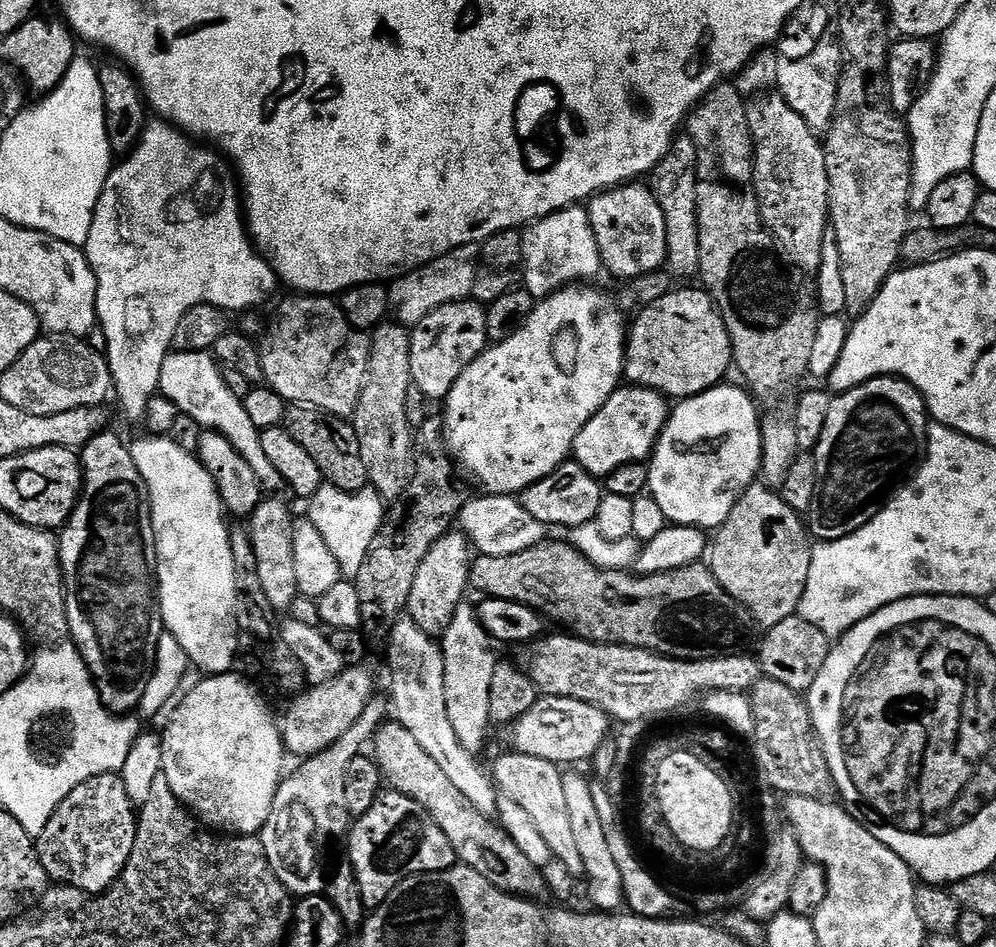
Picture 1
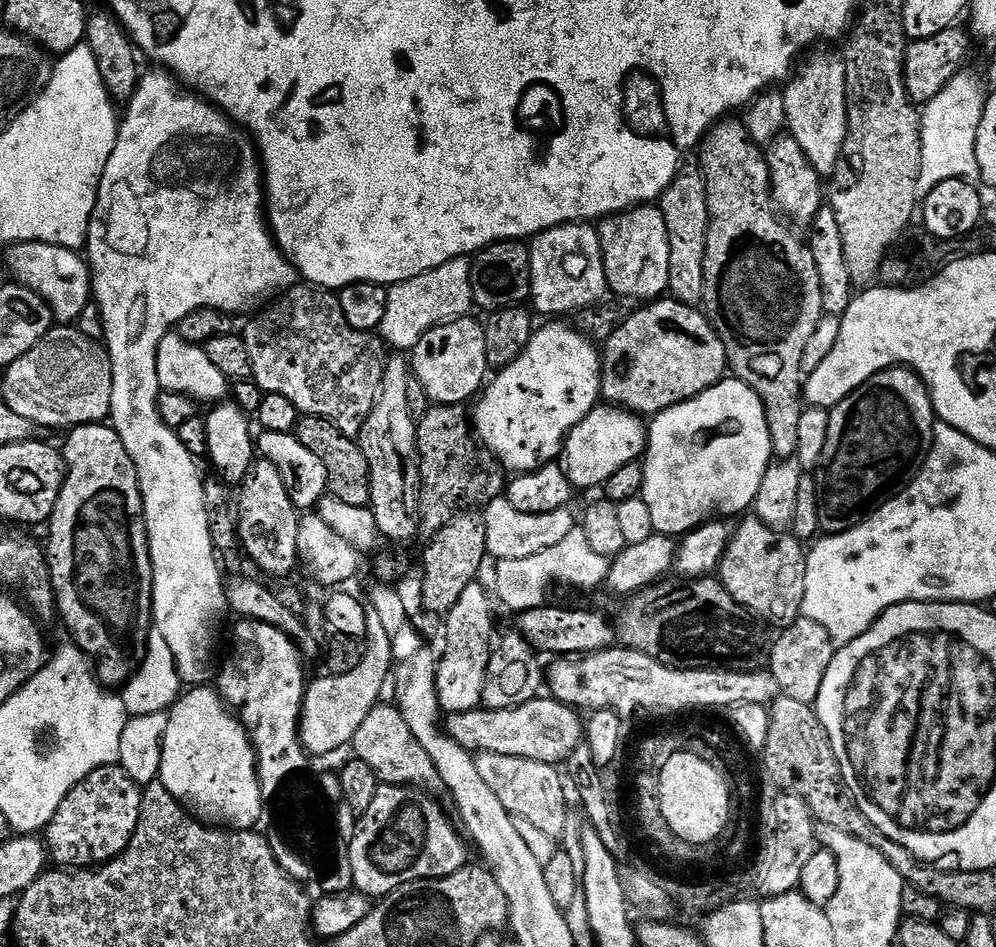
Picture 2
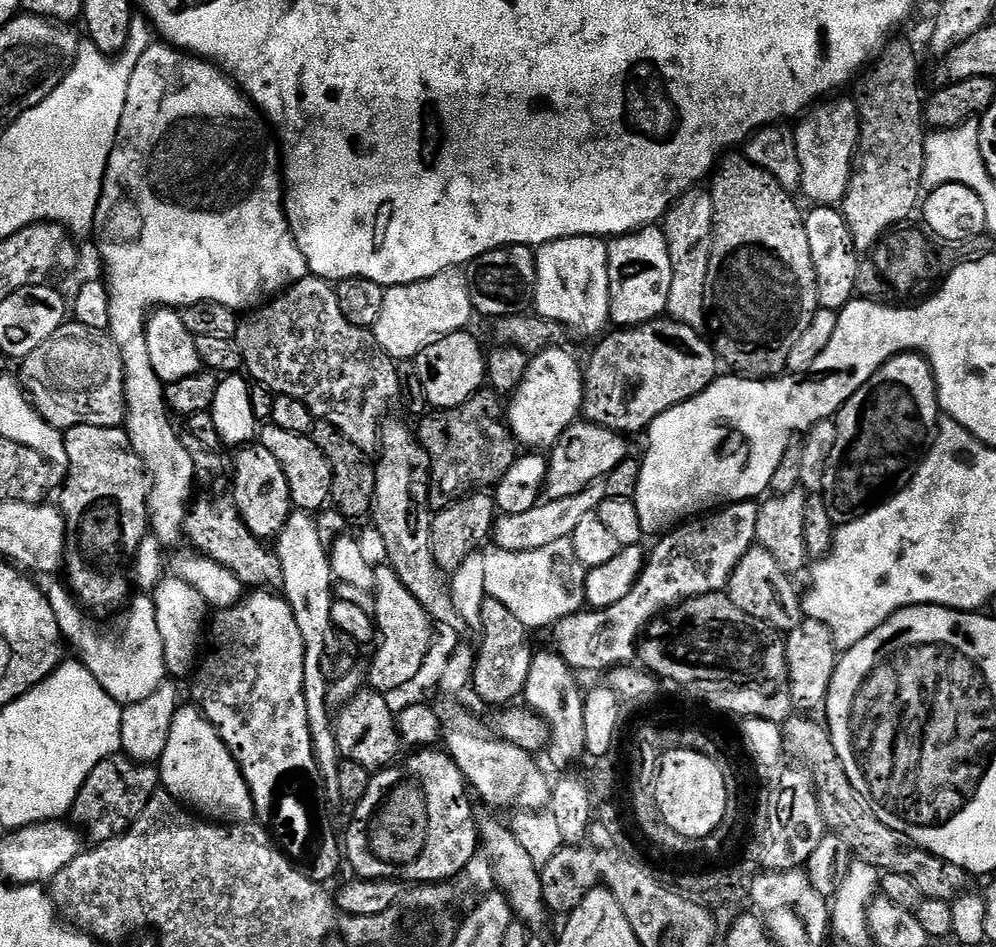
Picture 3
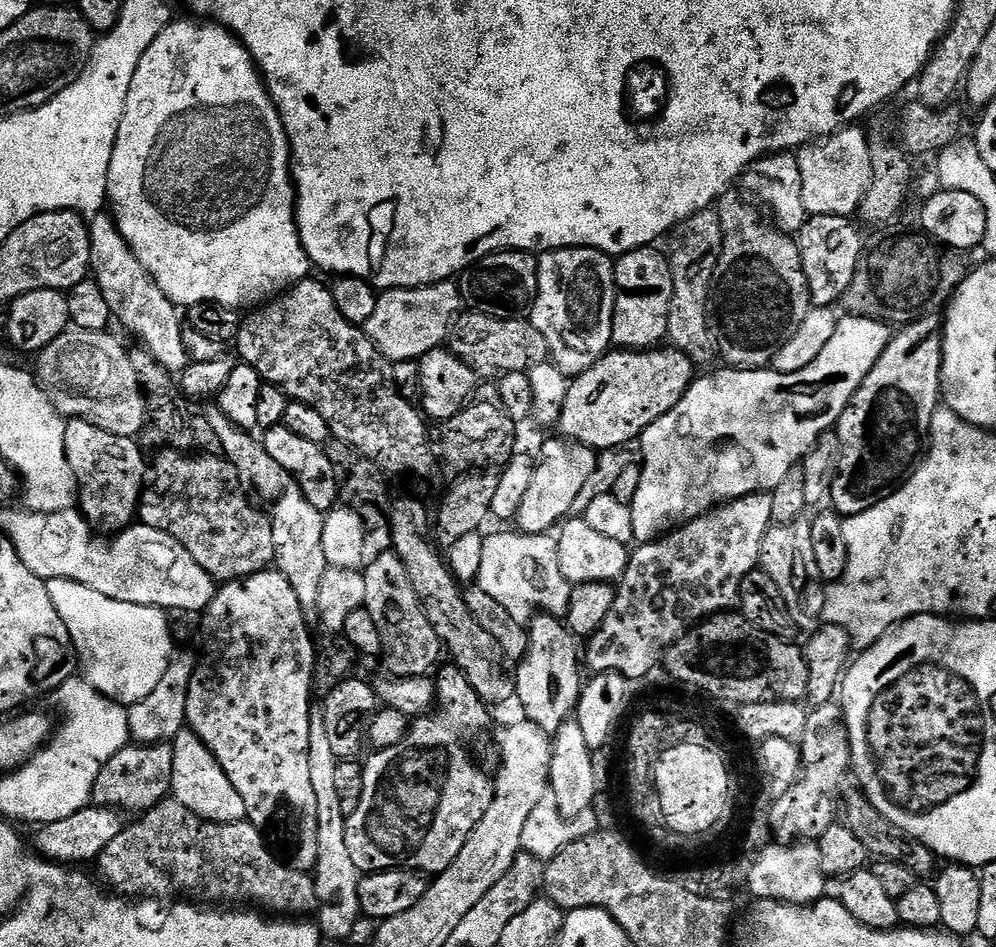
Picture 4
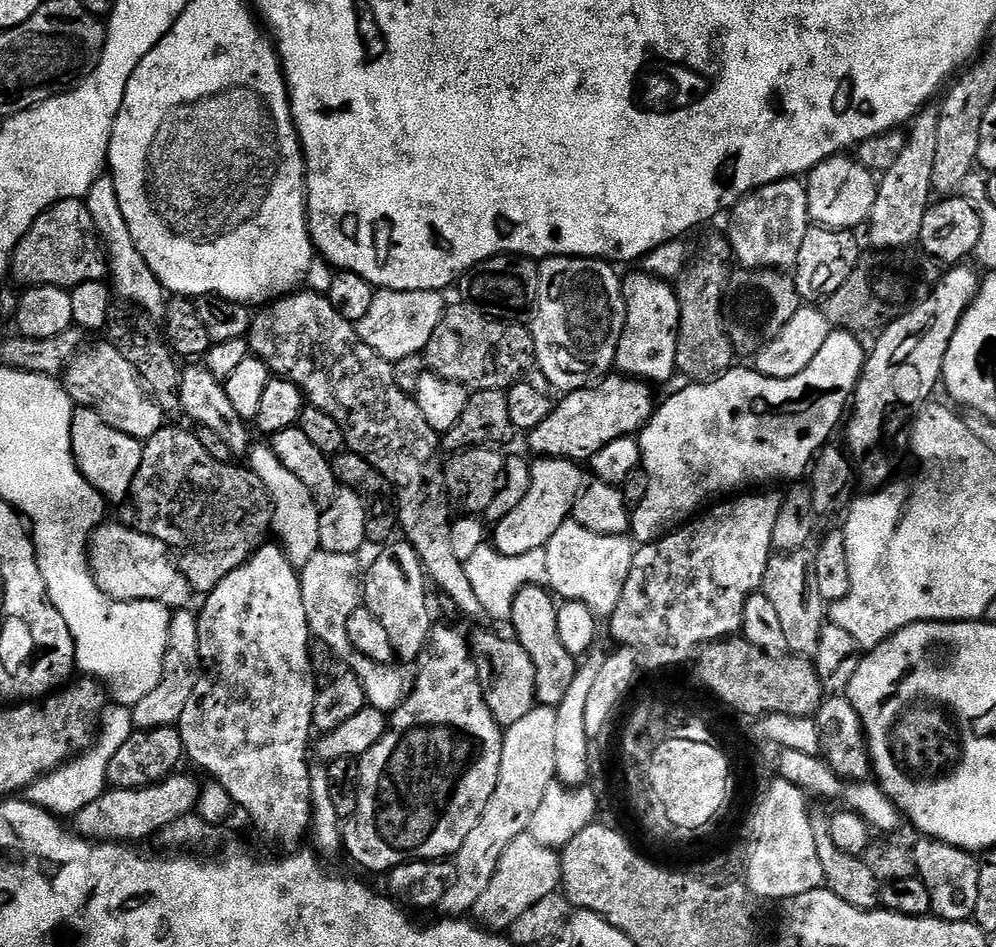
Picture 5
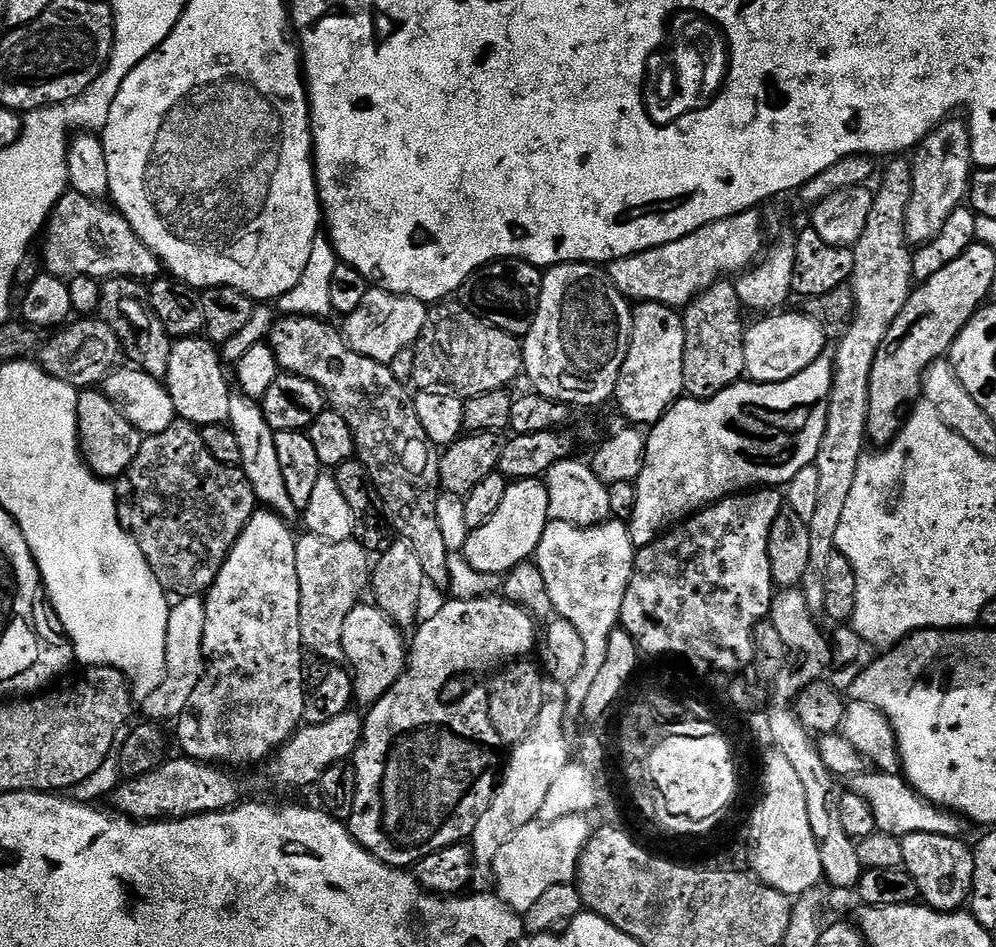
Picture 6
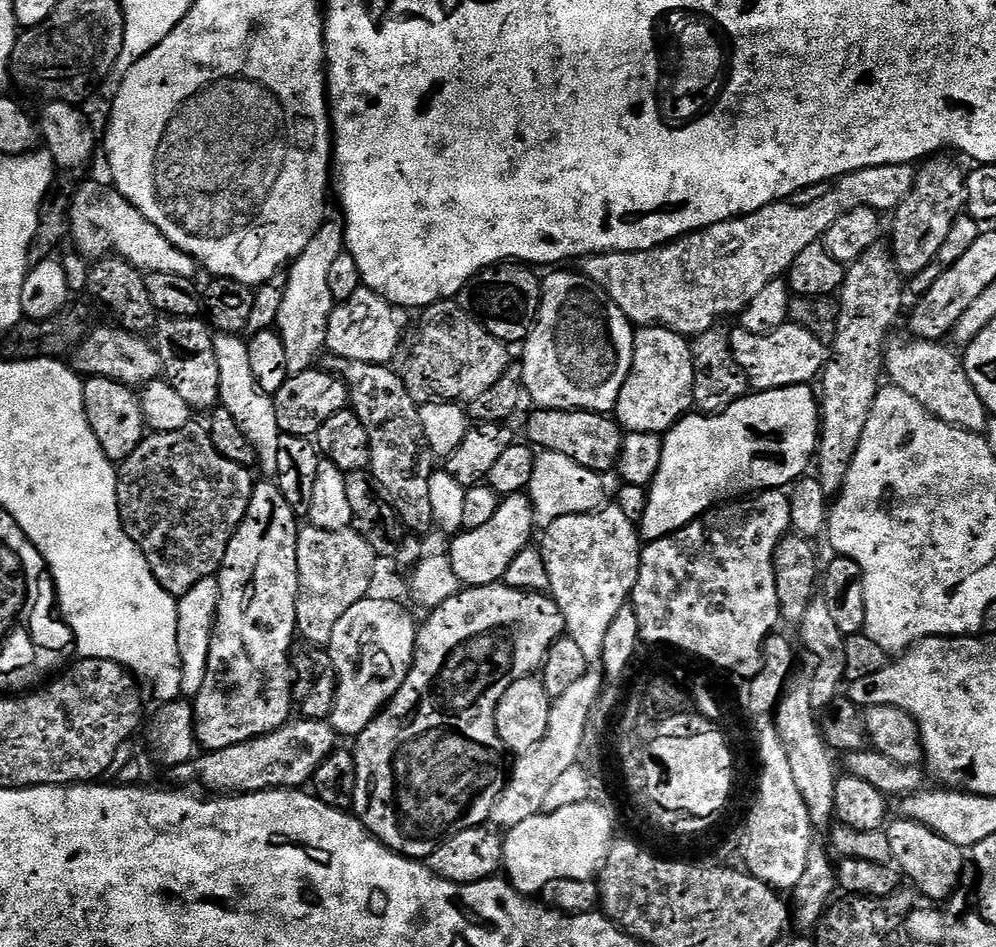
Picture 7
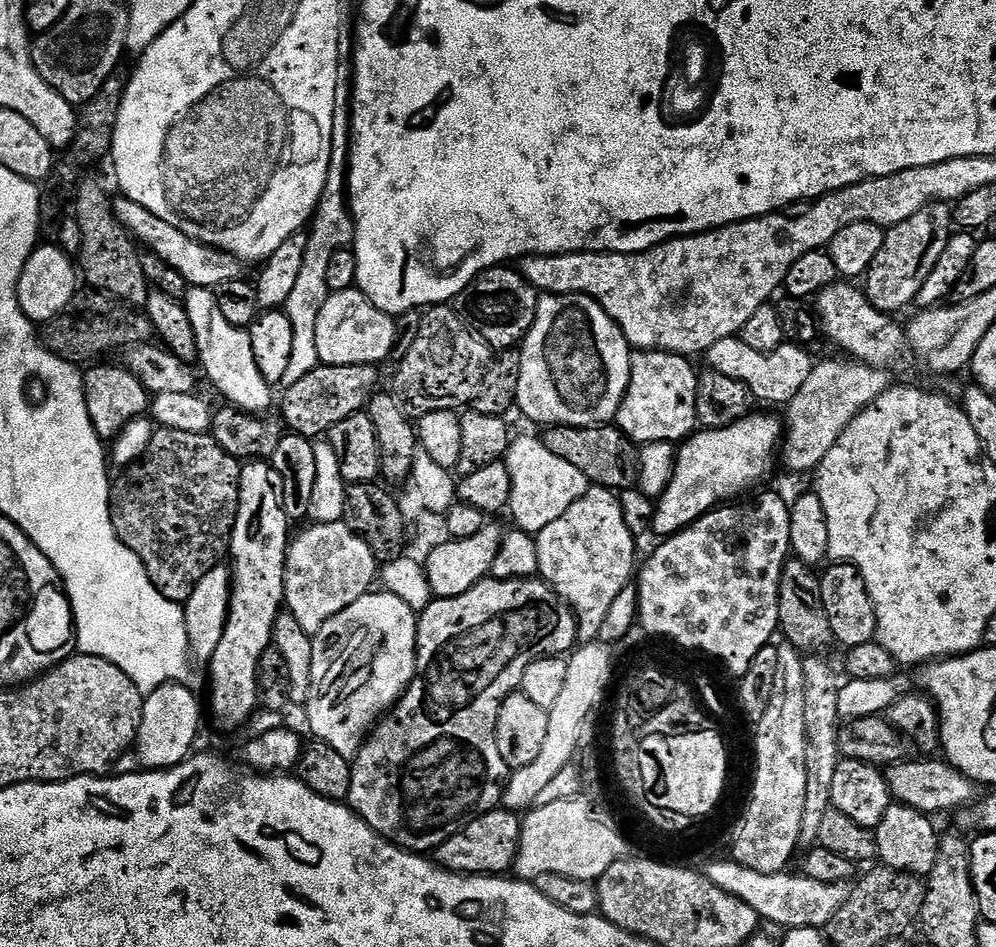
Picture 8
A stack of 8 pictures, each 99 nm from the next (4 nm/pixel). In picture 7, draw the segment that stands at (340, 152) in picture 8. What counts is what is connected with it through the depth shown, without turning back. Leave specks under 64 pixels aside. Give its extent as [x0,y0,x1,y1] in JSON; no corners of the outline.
[274,218,345,376]

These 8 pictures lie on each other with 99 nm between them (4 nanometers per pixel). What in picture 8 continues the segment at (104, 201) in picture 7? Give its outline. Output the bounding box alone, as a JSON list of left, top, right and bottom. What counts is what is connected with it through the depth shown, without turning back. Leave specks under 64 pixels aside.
[114,198,245,290]

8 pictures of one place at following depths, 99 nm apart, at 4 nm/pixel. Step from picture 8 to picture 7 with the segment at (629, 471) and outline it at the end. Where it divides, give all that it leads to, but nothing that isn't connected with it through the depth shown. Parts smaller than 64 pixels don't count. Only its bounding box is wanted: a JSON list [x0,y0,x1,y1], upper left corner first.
[524,408,625,474]

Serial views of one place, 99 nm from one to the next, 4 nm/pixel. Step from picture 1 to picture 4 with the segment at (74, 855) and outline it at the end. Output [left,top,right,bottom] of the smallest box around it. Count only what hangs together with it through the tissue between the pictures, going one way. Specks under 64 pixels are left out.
[91,743,174,814]

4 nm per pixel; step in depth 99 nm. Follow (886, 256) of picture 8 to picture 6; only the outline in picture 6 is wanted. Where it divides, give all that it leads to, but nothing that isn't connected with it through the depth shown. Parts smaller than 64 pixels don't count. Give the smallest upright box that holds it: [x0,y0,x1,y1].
[907,119,974,245]

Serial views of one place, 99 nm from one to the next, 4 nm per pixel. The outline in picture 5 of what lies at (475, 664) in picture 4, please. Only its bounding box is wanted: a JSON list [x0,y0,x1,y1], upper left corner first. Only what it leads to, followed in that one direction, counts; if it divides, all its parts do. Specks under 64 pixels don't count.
[470,632,537,729]

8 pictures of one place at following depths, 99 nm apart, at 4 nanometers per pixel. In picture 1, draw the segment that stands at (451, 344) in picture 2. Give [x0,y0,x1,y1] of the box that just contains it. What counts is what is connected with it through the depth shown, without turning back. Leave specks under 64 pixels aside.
[410,298,489,401]

